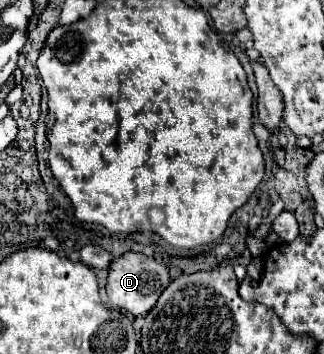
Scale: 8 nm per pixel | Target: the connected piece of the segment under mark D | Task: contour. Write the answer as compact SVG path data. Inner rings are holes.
M127 251L119 259L115 259L109 267L107 277L107 295L115 307L123 307L131 315L145 315L153 309L159 295L165 291L165 287L171 283L169 269L163 261L157 261L155 257L145 257L143 253ZM151 265L151 269L149 269Z

